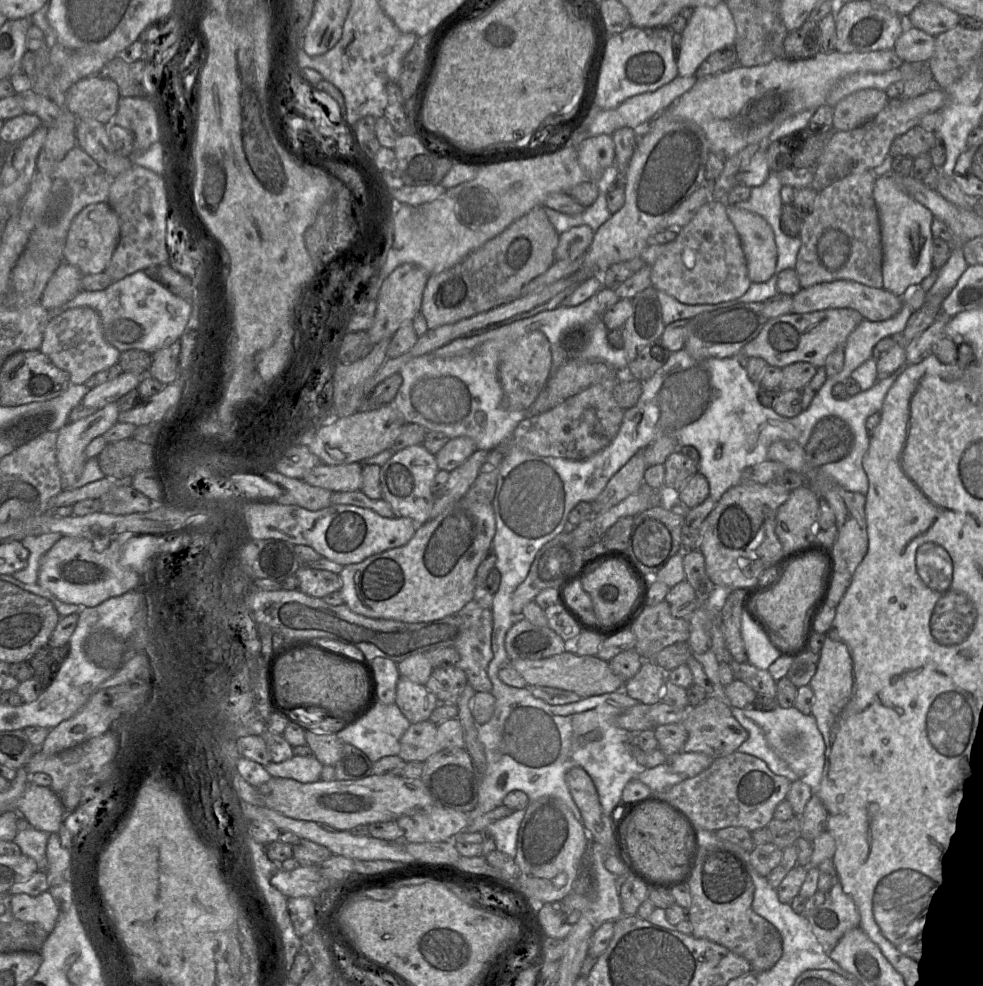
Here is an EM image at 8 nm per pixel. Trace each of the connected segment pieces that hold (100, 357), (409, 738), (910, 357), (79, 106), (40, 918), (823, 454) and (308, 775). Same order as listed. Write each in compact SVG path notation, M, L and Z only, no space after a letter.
M89 307L68 309L52 317L43 334L39 349L58 368L70 374L73 385L84 384L94 374L118 364L120 351L109 344L101 329L98 312Z
M430 721L411 724L400 740L398 756L407 762L425 762L442 750L437 725Z
M939 314L929 328L907 344L907 365L918 364L930 354L935 355L944 364L957 362L957 345L945 334L945 327L950 318L951 316Z
M95 74L73 82L66 94L66 107L78 119L93 119L108 126L117 112L120 97L116 82Z
M48 890L37 896L12 895L11 909L16 919L38 924L48 933L52 932L60 917L60 909Z
M834 416L821 418L804 446L808 464L820 468L841 460L850 452L853 439L853 432L846 421Z
M313 755L311 757L293 756L280 763L270 762L264 767L272 777L312 783L321 779L323 766Z

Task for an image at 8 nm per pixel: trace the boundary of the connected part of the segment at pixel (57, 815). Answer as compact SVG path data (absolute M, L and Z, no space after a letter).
M29 775L29 782L27 783L26 789L24 791L24 793L22 794L22 796L16 801L16 809L10 810L10 811L14 811L15 813L17 813L17 815L19 817L24 817L25 819L28 820L28 822L37 830L39 831L44 831L47 833L57 833L63 823L64 817L66 816L66 811L63 807L63 804L60 800L60 798L57 796L57 794L50 788L50 787L45 787L45 786L39 786L33 782L30 781L30 775Z

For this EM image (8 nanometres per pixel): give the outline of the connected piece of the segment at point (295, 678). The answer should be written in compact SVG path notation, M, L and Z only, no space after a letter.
M313 648L298 649L280 658L274 668L274 682L276 698L280 705L317 704L331 711L342 723L363 712L372 699L372 687L367 672L362 666L328 657Z

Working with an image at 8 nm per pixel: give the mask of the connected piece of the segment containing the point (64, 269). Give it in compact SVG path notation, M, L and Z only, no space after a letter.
M62 262L45 287L40 304L46 310L63 306L81 291L82 277L77 267Z

